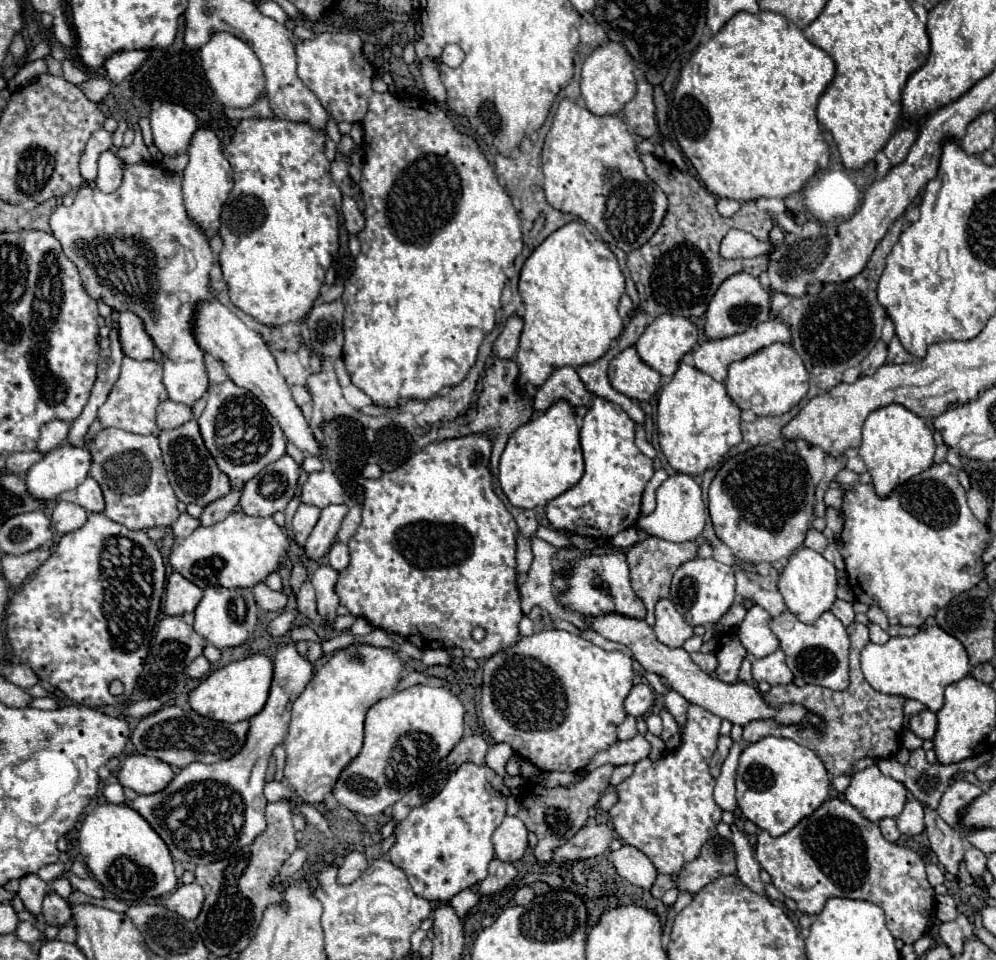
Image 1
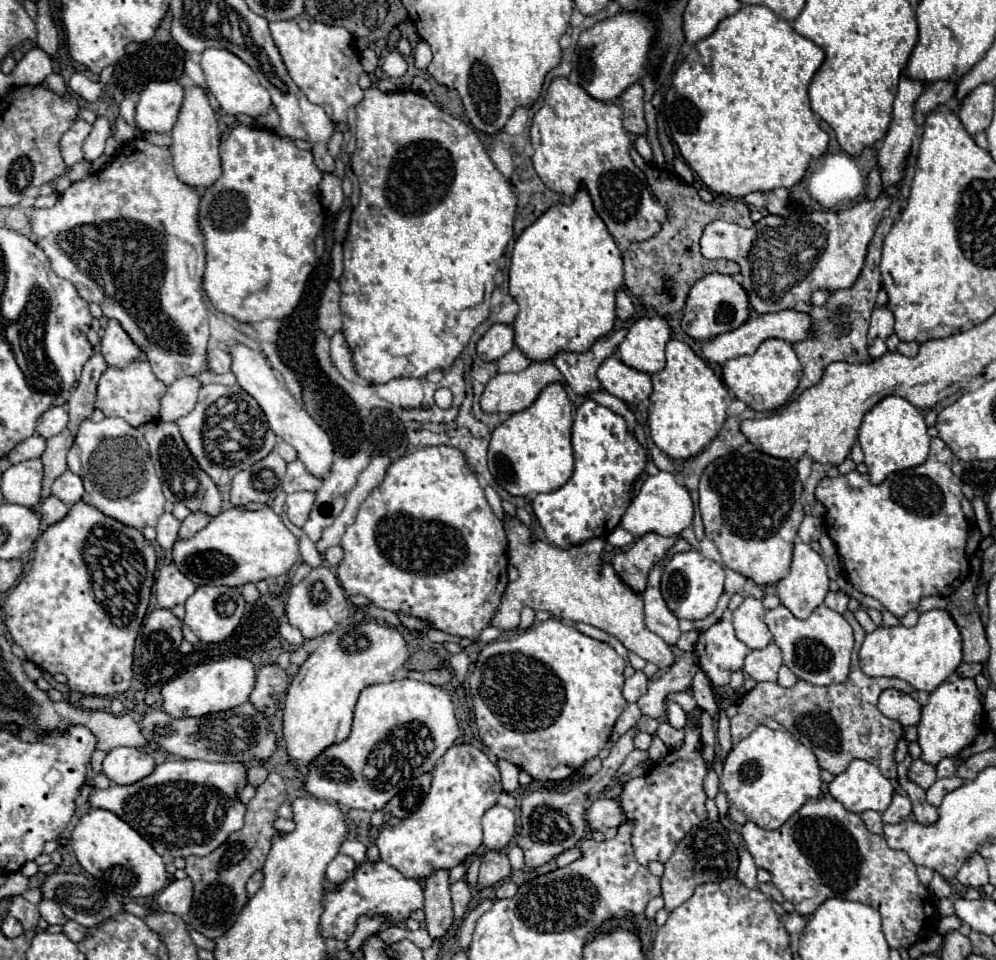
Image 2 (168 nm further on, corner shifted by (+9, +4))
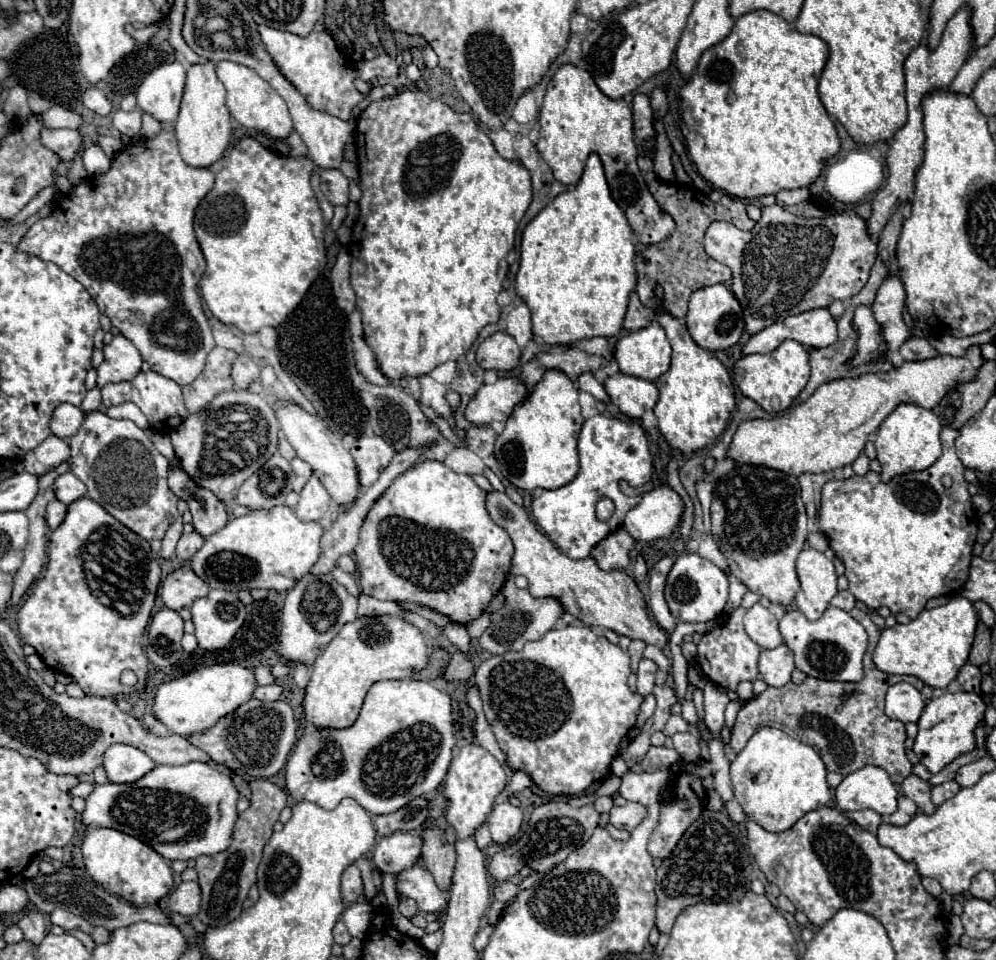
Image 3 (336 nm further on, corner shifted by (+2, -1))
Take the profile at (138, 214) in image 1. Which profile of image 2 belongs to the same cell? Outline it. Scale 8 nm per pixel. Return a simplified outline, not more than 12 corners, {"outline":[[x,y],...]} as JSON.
{"outline":[[134,138],[30,216],[164,384],[206,364],[200,192]]}

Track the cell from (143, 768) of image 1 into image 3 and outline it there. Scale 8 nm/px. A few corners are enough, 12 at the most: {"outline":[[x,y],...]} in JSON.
{"outline":[[111,745],[103,767],[111,783],[133,783],[155,763],[137,747]]}

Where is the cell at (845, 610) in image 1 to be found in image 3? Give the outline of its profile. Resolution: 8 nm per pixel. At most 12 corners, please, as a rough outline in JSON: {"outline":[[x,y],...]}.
{"outline":[[839,591],[831,599],[833,607],[851,611],[855,597],[849,591]]}

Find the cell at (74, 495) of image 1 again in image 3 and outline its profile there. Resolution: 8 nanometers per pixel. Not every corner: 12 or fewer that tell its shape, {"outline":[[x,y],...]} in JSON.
{"outline":[[71,471],[55,479],[55,495],[61,503],[87,497],[85,483]]}

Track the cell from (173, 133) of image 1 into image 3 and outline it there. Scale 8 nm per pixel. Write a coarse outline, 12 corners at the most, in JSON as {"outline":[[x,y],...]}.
{"outline":[[177,61],[149,73],[137,89],[139,109],[175,123],[185,89]]}

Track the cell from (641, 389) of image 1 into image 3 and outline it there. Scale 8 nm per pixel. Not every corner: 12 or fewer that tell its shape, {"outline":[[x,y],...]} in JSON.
{"outline":[[617,373],[605,381],[611,403],[631,419],[655,407],[655,383]]}

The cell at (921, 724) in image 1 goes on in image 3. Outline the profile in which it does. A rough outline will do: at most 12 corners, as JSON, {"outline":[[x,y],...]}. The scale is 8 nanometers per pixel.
{"outline":[[909,683],[887,691],[885,715],[917,723],[925,699]]}

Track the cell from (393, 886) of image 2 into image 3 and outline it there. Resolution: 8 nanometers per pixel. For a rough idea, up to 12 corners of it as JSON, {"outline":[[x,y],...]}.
{"outline":[[421,865],[397,873],[395,891],[437,913],[447,893]]}

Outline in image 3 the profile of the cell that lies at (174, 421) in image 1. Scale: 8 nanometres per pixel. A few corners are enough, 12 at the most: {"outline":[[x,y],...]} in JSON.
{"outline":[[215,347],[203,373],[183,387],[189,415],[217,393],[235,389],[235,351]]}

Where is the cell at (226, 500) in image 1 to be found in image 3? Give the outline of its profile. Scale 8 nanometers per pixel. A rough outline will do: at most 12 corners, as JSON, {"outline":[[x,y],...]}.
{"outline":[[197,531],[181,535],[177,543],[177,557],[189,557],[203,545]]}

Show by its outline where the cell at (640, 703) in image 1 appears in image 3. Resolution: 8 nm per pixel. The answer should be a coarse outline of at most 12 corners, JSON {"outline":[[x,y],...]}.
{"outline":[[649,659],[639,661],[637,693],[647,697],[655,687],[657,665]]}

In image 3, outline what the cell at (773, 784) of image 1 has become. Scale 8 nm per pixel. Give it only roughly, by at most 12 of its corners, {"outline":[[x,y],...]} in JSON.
{"outline":[[761,727],[731,763],[771,833],[829,803],[819,753]]}

